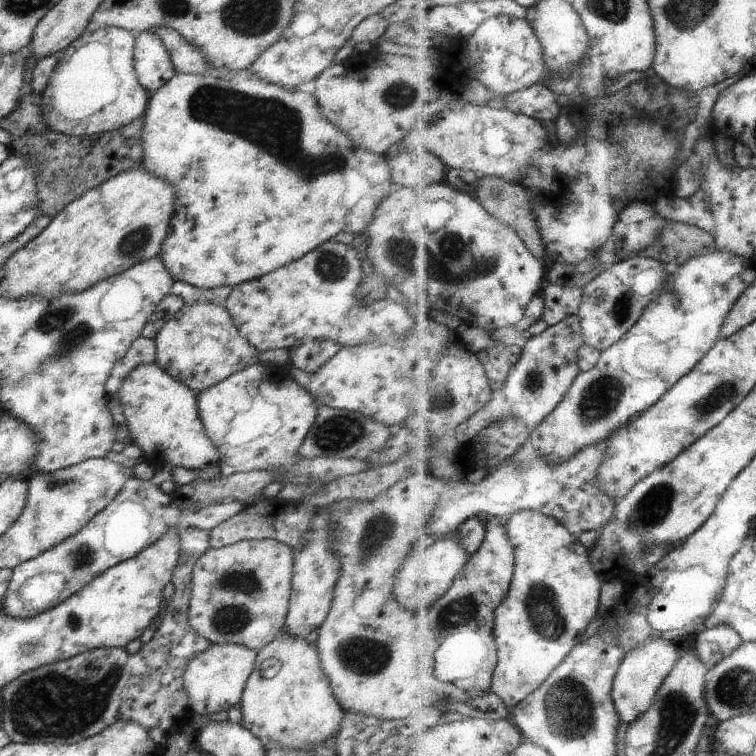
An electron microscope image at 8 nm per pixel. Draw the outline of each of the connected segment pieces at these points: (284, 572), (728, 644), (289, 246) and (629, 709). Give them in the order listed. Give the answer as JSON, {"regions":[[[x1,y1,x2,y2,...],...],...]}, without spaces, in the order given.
{"regions":[[[254,539,249,541,238,541,237,543,220,547,217,549,209,548,204,554,194,563,191,572,191,597,189,600,189,621,193,626,193,629,203,636,211,644,231,644,247,646,249,649,260,651,262,646,266,646,271,643,278,635,282,634,282,630,285,626,285,618,289,609,289,600,291,593,291,578,294,574,294,557,293,549,287,544,280,542,276,539]],[[720,625,707,628,692,644,692,648,699,657,713,669,731,654,734,654,744,639,742,635,730,625]],[[249,68,230,72,210,69,200,74,176,73,164,86,149,95,141,132,141,167,173,186,175,201,168,234,158,258,176,281,185,282,198,289,232,287,260,278,289,262,302,258,339,232,360,234,371,221,375,206,395,187,388,172,384,156,355,146,345,132,334,126,321,113,316,97,297,89,284,88,258,78]],[[649,639,644,645,627,653,618,671,613,690,622,720,632,724,649,712,649,708,654,704,658,693,677,665,680,656,676,649,678,648,673,642]]]}

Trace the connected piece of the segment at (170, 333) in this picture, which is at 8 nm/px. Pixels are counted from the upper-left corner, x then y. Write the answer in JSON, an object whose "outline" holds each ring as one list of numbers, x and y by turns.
{"outline":[[185,304,155,338,155,363,196,394,260,362,259,351,242,338,223,305]]}

